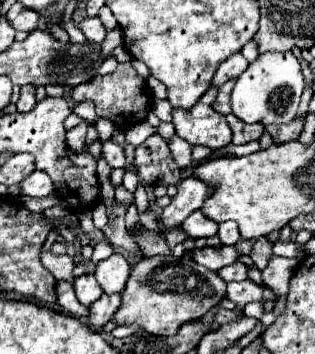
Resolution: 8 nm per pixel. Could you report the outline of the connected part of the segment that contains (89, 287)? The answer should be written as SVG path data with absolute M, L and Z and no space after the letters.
M82 274L82 276L76 276L74 280L74 290L76 290L76 296L78 300L84 304L84 306L90 306L90 302L98 300L102 296L102 288L98 286L96 278L92 274Z

